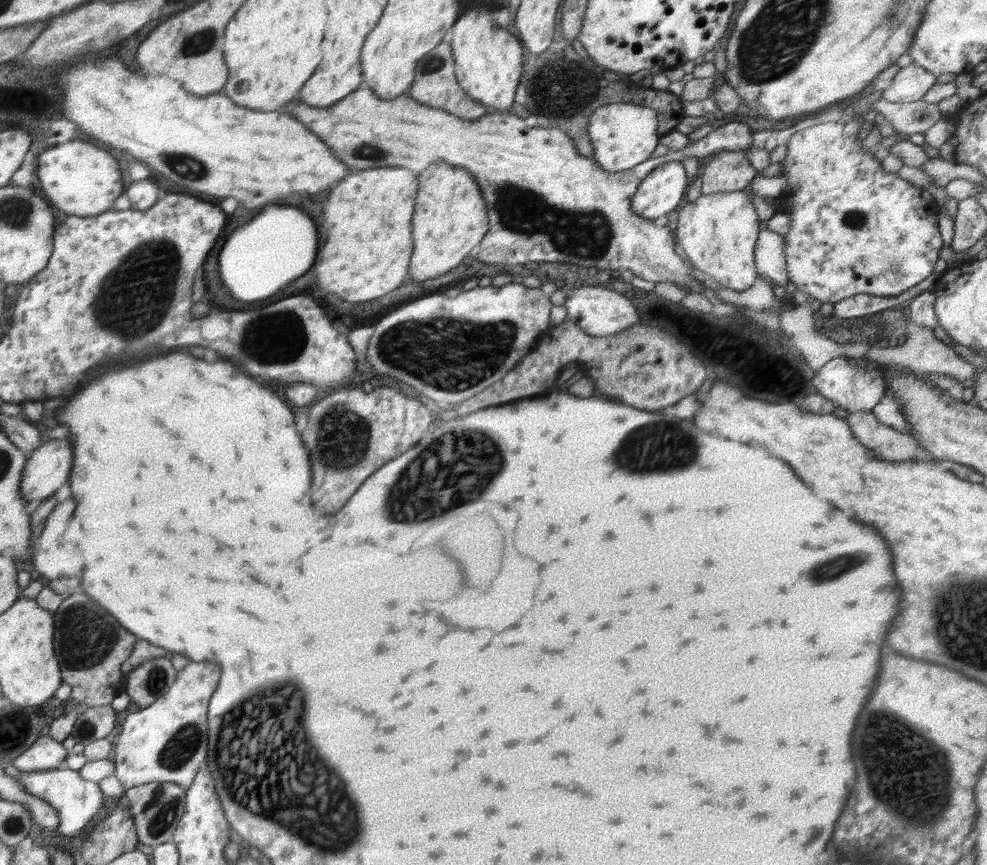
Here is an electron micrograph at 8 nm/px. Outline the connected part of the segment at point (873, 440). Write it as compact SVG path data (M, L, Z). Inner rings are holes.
M872 411L849 413L846 420L854 436L878 459L898 463L916 460L917 439L882 424Z

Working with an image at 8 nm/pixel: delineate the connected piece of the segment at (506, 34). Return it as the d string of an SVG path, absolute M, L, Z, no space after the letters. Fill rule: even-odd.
M482 6L468 8L452 25L448 40L459 86L472 100L487 108L498 108L496 113L508 113L515 101L516 87L521 82L523 46L518 37L492 21L492 13Z

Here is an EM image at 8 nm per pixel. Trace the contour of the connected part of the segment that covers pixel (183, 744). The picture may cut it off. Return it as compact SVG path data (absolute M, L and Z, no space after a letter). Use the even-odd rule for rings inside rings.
M188 661L184 668L178 671L176 682L166 691L164 696L138 712L131 712L122 723L119 735L114 735L115 775L127 790L133 786L148 784L149 782L173 782L188 790L194 783L202 762L206 760L206 710L208 700L214 694L220 678L220 666L211 661Z

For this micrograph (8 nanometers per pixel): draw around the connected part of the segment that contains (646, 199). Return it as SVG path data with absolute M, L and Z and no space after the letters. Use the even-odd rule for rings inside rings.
M681 161L658 165L642 181L633 196L633 211L645 219L654 220L685 201L686 170Z

